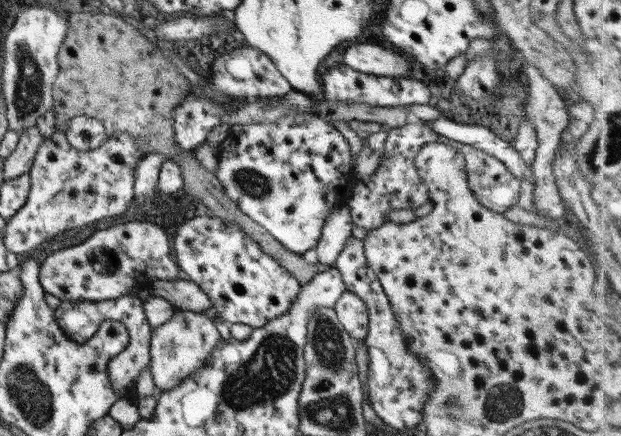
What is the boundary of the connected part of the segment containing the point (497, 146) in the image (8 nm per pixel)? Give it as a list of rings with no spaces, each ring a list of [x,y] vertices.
[[[445,116],[425,122],[429,124],[429,128],[433,128],[435,132],[449,140],[471,145],[493,155],[502,161],[520,181],[535,183],[535,176],[532,175],[530,165],[524,162],[519,152],[489,129],[477,124],[458,123]]]

